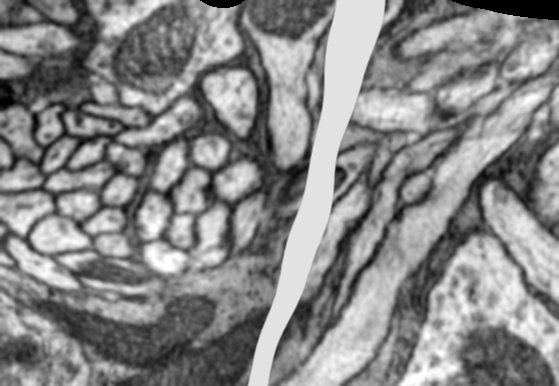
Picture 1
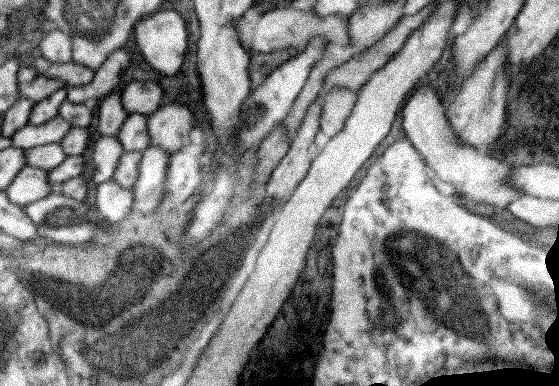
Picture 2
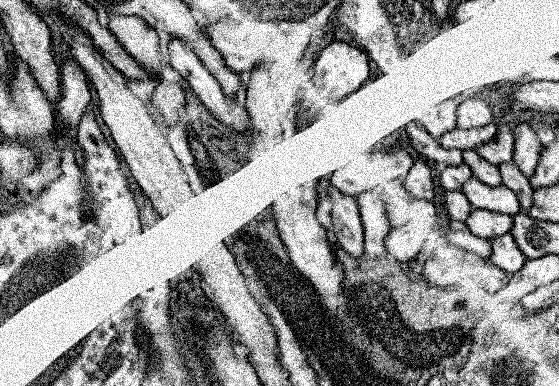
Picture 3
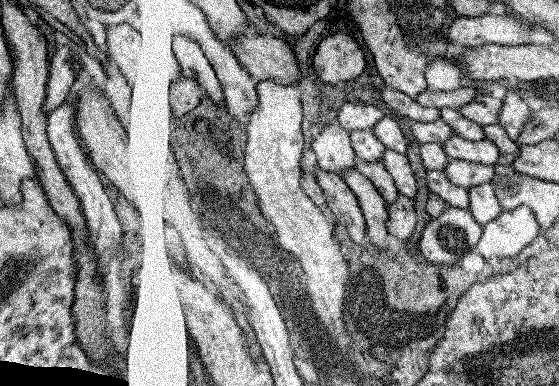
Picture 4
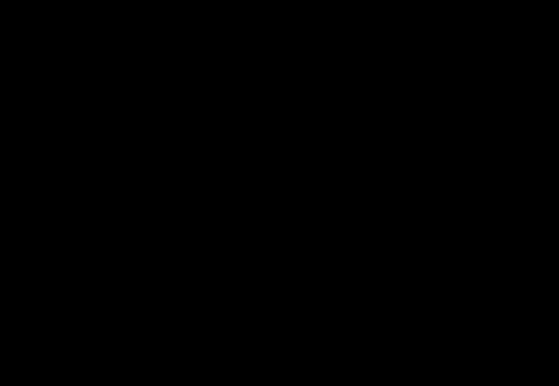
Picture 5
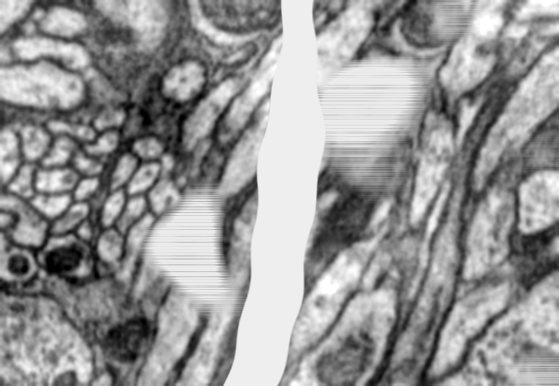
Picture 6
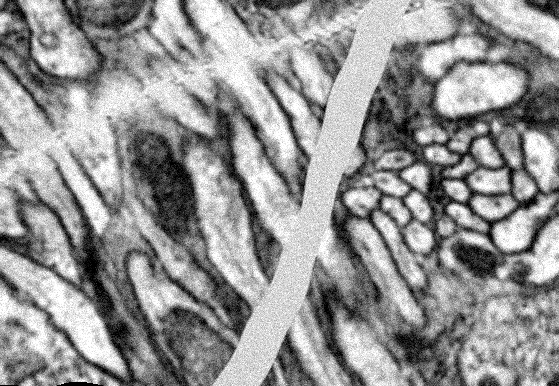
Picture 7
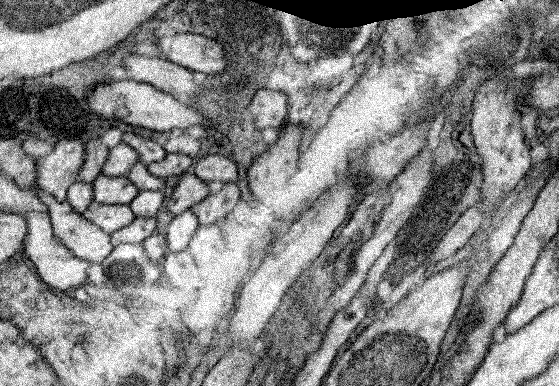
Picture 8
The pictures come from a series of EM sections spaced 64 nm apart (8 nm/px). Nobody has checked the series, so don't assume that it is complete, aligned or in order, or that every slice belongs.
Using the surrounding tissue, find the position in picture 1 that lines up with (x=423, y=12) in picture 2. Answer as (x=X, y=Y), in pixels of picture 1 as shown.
(x=503, y=103)

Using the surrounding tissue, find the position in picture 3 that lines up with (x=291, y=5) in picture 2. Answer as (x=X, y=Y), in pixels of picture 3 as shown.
(x=210, y=16)

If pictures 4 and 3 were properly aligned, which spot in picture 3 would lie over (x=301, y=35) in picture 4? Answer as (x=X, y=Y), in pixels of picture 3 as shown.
(x=299, y=50)

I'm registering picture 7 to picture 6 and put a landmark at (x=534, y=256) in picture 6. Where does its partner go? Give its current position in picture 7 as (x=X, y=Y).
(x=5, y=252)

